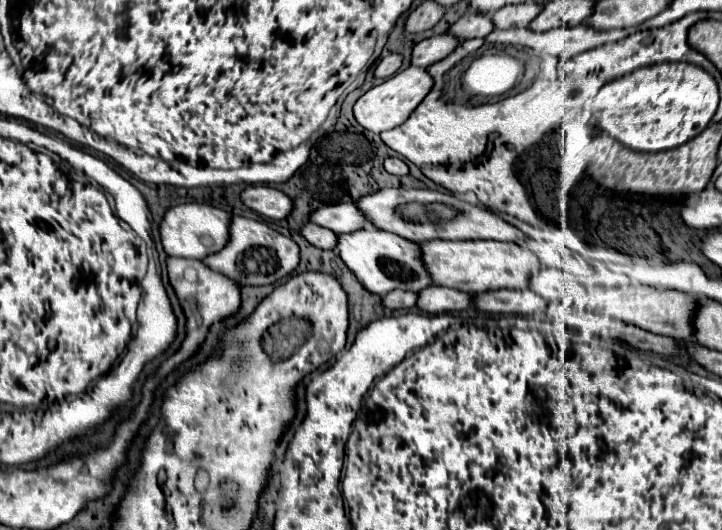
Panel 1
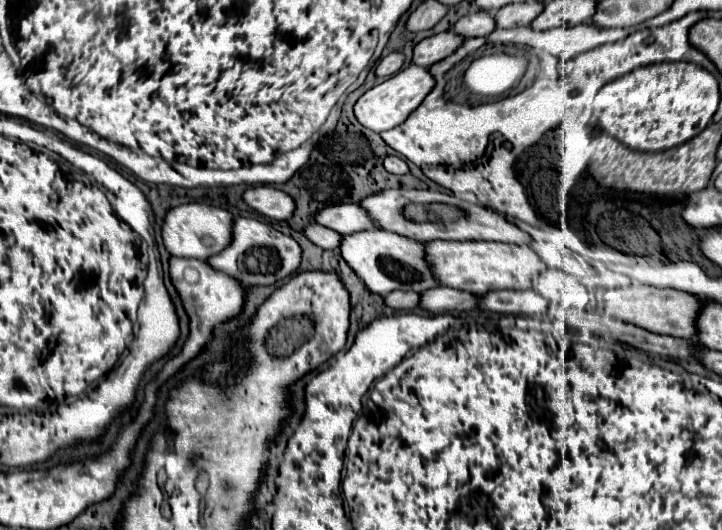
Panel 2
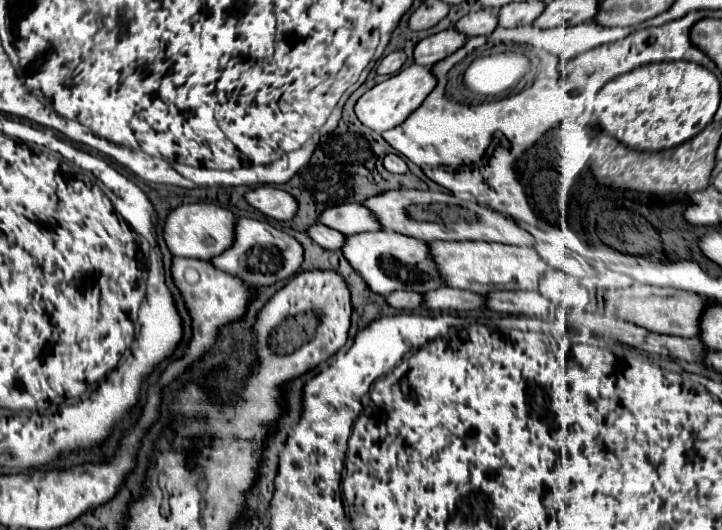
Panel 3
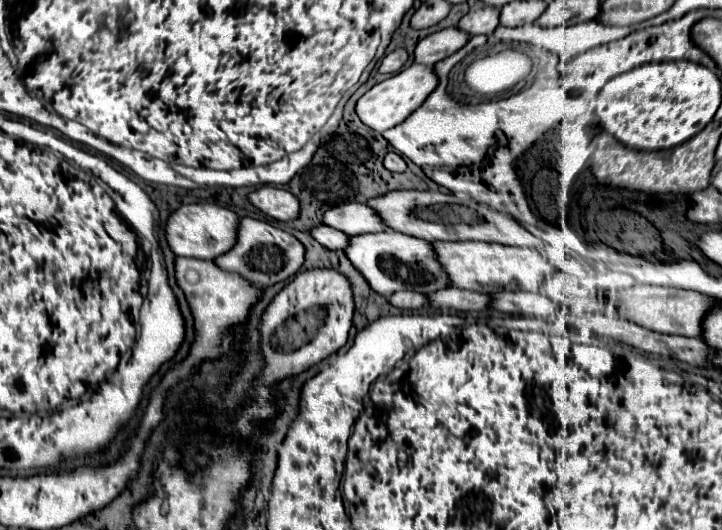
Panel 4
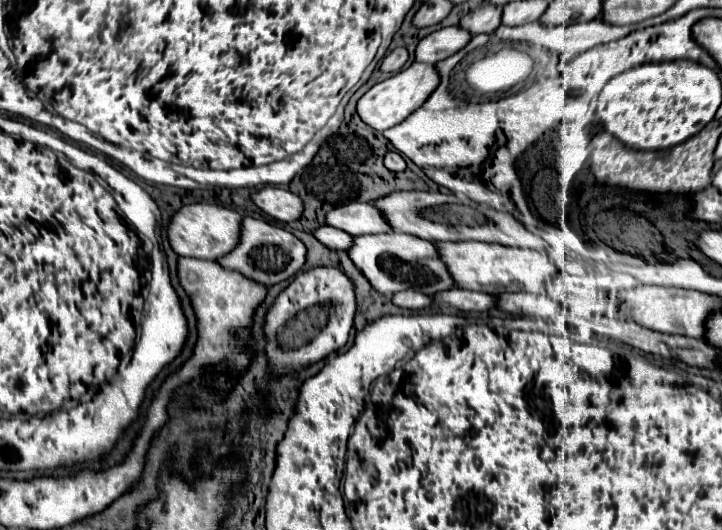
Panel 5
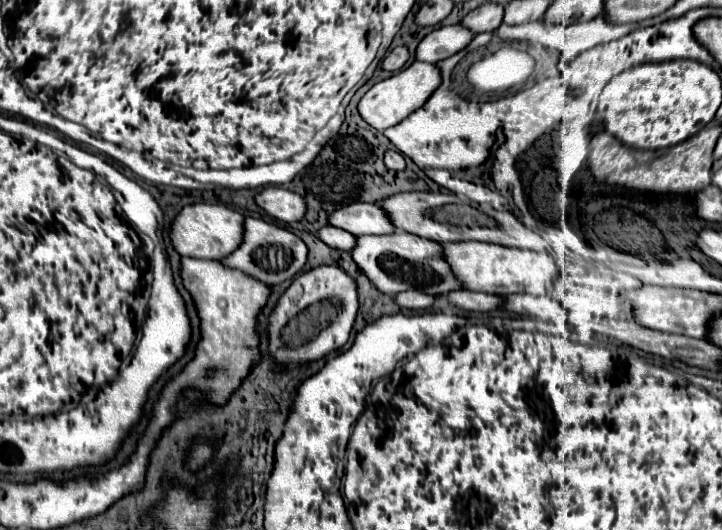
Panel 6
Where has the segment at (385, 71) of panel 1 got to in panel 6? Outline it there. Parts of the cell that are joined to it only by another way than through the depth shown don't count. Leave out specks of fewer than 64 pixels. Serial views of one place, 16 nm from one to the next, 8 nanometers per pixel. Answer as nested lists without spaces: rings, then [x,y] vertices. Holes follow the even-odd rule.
[[[398,46],[398,48],[394,48],[384,60],[382,60],[382,70],[386,70],[386,72],[396,72],[396,70],[400,70],[404,64],[406,64],[406,60],[408,60],[408,48],[406,46]]]

